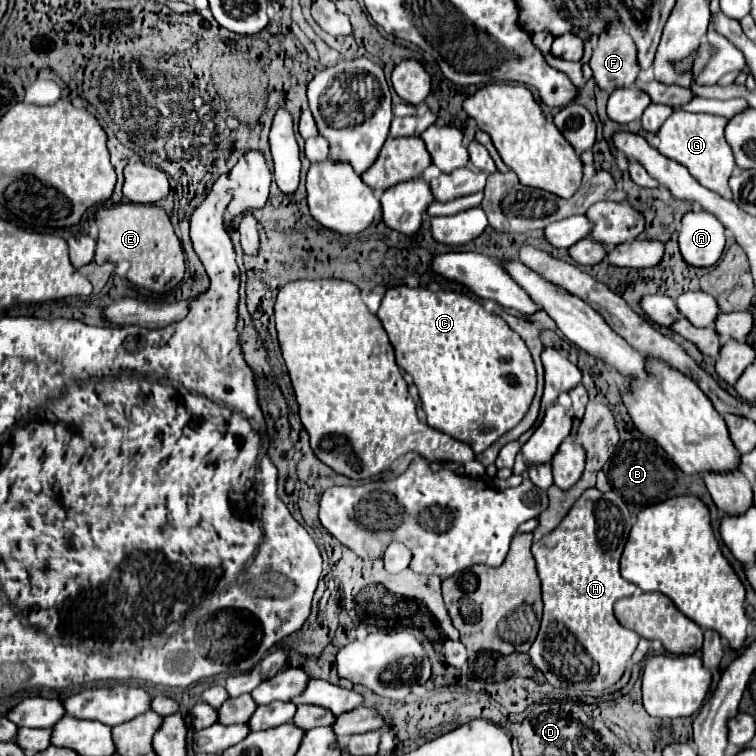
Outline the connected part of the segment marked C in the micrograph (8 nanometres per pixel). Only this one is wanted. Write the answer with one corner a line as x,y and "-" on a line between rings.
407,286
389,288
377,316
395,348
397,364
413,376
431,428
469,444
475,454
481,454
523,420
537,388
535,364
523,338
513,332
503,318
487,312
479,302
465,294
445,290
431,292
427,288

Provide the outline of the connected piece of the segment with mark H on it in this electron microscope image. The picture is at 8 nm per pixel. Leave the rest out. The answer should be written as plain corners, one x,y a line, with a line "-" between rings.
589,488
573,504
561,524
533,544
533,556
543,586
543,630
563,624
593,658
599,672
589,682
589,690
605,690
619,682
629,658
633,656
639,636
623,628
613,616
615,600
631,596
637,586
619,574
619,558
631,530
631,516
625,500
617,492
599,492

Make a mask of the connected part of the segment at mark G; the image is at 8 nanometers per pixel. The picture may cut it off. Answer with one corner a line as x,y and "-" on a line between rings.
675,110
667,122
663,122
663,126
657,130
657,138
659,138
659,146
657,150
687,166
689,172
709,190
717,192
723,198
731,198
731,190
727,186
727,180
735,168
735,160
733,160
733,152
729,148
729,144
723,138
723,128
725,128
727,120
721,116
713,116
713,114
693,114
693,112
683,112
683,110

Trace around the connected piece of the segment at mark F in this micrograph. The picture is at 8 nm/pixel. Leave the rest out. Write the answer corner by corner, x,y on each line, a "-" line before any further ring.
617,20
609,22
599,34
589,66
597,86
607,92
635,84
641,70
637,66
637,48

